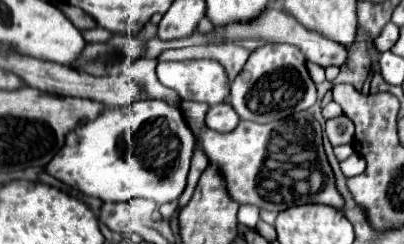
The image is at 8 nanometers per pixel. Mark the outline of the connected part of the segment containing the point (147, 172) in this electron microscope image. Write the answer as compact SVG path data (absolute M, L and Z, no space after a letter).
M138 100L128 108L104 106L104 110L90 122L76 126L66 136L66 148L48 162L46 172L64 184L76 186L80 192L100 198L102 202L126 202L132 198L148 198L156 204L178 200L186 188L190 158L194 152L194 134L184 122L178 108L170 108L162 100Z

